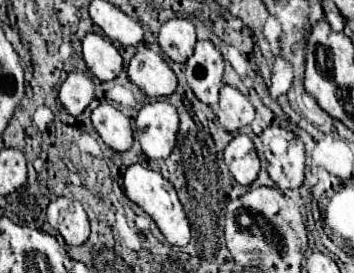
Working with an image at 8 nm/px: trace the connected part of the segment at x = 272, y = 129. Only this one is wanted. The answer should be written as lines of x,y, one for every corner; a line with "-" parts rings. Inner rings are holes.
269,125
261,135
263,153
269,161
269,175
281,189
297,189
303,183
305,169
305,149
303,141
277,125

